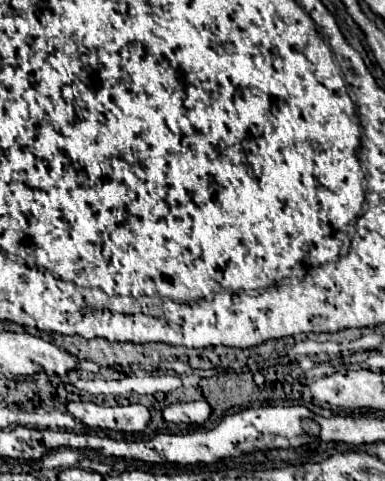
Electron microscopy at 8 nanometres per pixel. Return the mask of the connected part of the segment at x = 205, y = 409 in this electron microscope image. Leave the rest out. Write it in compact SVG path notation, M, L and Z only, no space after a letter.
M206 400L200 402L180 402L180 404L170 404L162 411L166 422L172 424L194 424L200 426L202 422L208 420L210 416L210 406Z

